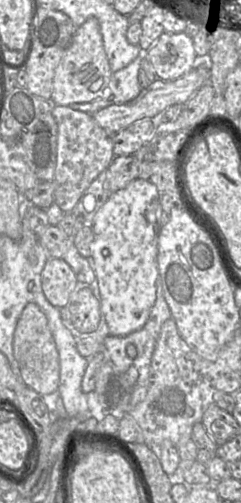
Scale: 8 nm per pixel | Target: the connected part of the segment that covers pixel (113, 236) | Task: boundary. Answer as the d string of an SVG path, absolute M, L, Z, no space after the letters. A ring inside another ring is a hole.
M136 178L125 188L110 194L104 205L94 216L90 261L100 293L101 312L106 320L109 335L126 336L140 330L147 322L156 300L158 236L164 223L164 213L160 206L159 192L149 180Z

